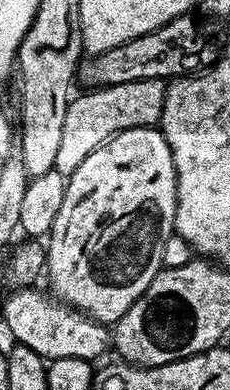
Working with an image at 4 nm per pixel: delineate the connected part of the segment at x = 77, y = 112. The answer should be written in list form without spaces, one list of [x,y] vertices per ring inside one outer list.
[[[153,80],[126,81],[125,84],[98,87],[83,95],[76,95],[68,102],[64,131],[61,132],[60,147],[54,160],[55,170],[65,176],[71,175],[103,142],[113,135],[129,128],[155,126],[164,106],[166,81]]]

